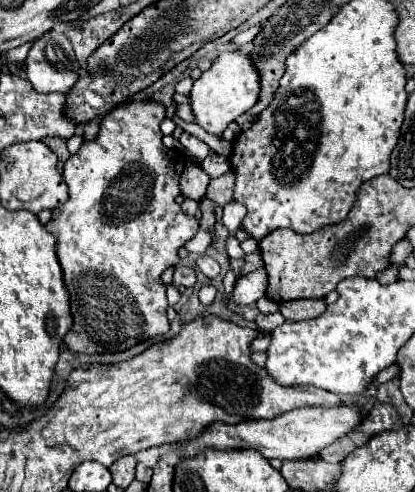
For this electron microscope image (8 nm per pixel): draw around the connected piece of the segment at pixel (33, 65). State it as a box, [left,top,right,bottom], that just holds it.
[26,32,80,94]

